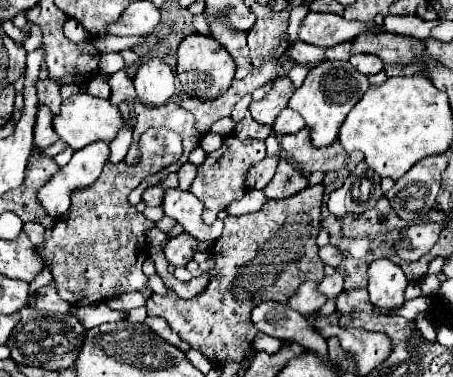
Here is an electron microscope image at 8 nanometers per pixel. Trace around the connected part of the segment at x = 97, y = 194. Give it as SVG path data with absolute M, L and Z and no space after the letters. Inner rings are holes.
M148 128L138 146L138 164L130 166L124 160L118 164L108 162L94 184L80 192L72 192L68 212L56 220L52 238L44 244L44 254L52 260L58 294L72 306L104 302L106 298L114 298L130 290L146 290L148 278L142 272L142 262L148 258L146 232L154 226L154 222L128 204L128 194L142 178L176 162L182 154L182 140L172 130Z

